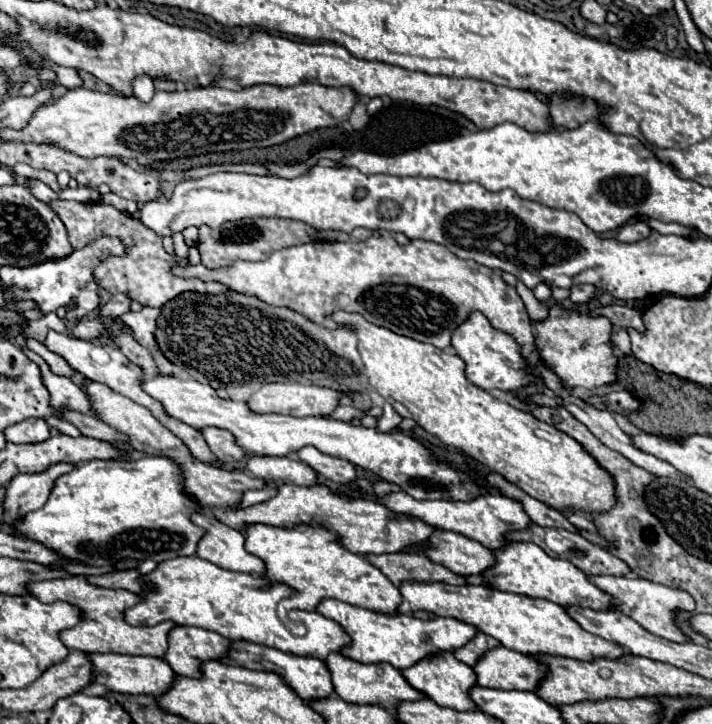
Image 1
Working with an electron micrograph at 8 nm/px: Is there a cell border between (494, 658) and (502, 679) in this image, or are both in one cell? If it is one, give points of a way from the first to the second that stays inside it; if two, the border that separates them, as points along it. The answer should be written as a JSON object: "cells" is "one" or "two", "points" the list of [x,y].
{"cells":"one","points":[[498,680]]}

